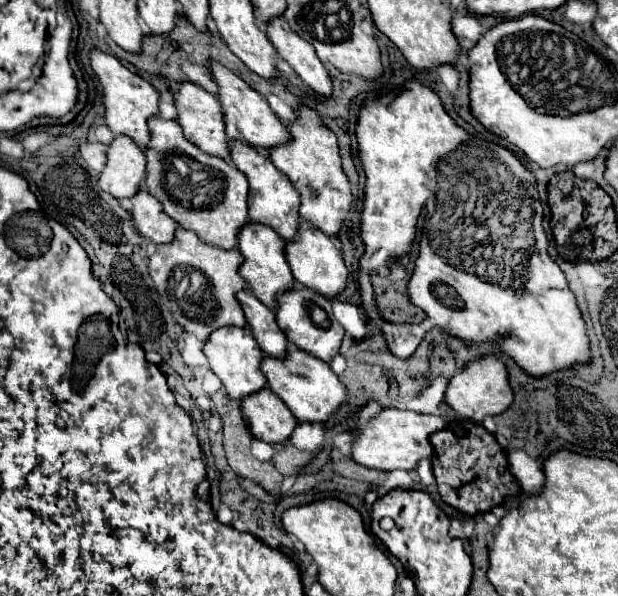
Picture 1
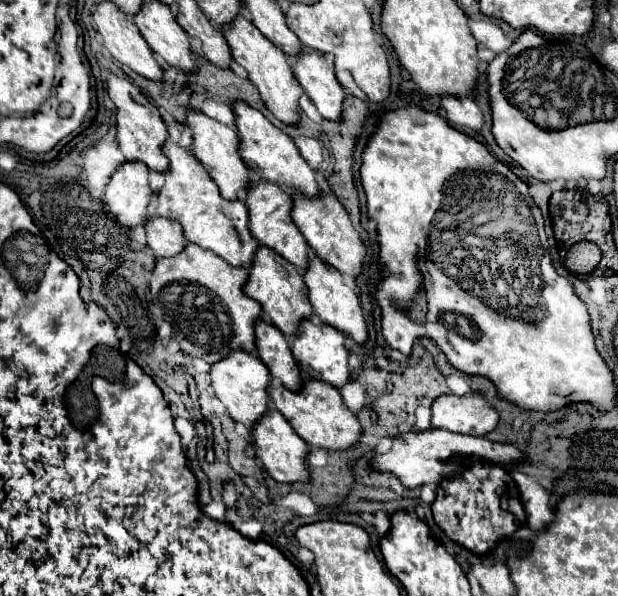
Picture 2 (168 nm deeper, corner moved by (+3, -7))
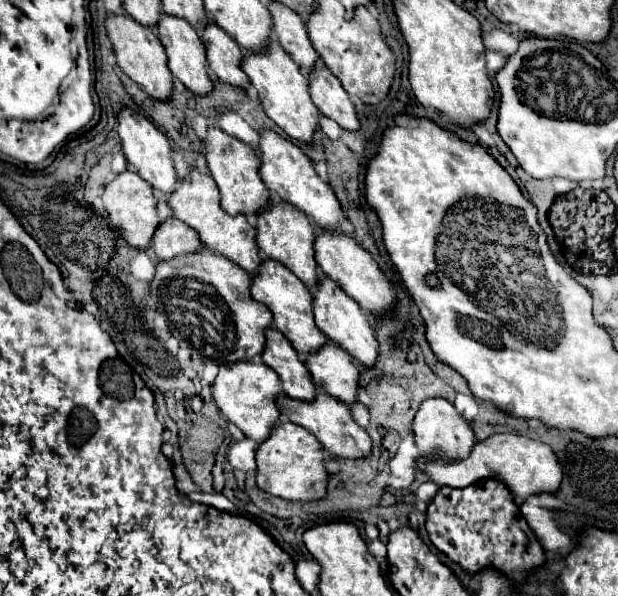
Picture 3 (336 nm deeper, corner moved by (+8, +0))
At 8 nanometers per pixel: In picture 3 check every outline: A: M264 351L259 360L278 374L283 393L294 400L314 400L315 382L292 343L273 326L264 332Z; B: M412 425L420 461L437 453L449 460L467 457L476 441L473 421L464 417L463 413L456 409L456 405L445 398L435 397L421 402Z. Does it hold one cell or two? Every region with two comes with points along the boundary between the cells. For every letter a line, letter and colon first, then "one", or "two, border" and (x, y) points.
A: one
B: one

